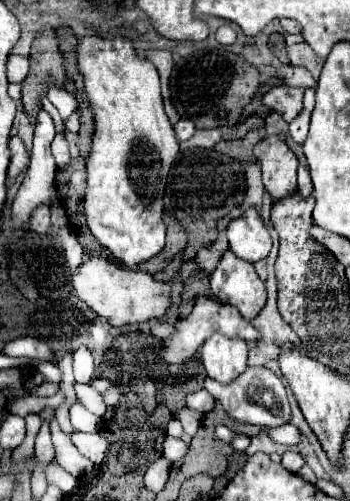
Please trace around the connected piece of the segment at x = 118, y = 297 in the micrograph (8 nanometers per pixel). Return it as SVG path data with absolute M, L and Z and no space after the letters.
M85 256L81 266L71 276L73 292L99 316L111 320L113 326L141 324L151 318L161 318L169 308L171 286L167 282L153 280L147 272L127 270L117 266L113 260L103 256Z

